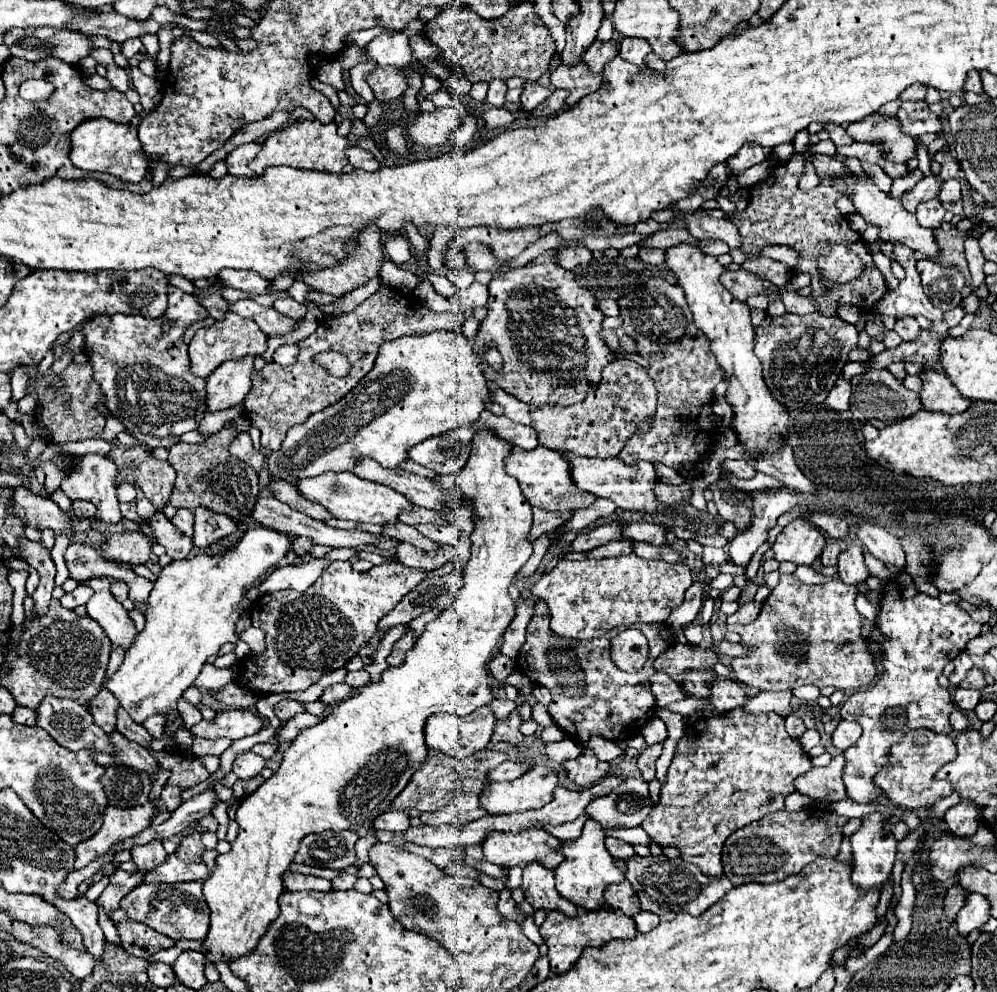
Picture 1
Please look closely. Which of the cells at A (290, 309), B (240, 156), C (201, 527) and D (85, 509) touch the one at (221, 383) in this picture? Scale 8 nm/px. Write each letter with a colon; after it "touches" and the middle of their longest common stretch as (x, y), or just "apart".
A: apart
B: apart
C: apart
D: apart

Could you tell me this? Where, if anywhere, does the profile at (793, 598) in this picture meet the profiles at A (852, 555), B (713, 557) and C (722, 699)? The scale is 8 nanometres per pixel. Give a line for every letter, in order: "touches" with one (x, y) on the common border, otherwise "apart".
A: touches (845, 583)
B: apart
C: touches (738, 682)

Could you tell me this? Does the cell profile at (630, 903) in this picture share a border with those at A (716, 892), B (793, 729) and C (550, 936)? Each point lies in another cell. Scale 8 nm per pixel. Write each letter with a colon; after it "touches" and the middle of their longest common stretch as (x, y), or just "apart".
A: touches (634, 892)
B: apart
C: touches (623, 912)

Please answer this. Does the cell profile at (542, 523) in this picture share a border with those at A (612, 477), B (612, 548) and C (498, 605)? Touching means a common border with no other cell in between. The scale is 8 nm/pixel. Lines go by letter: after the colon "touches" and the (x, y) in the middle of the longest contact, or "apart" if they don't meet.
A: apart
B: apart
C: touches (532, 517)

